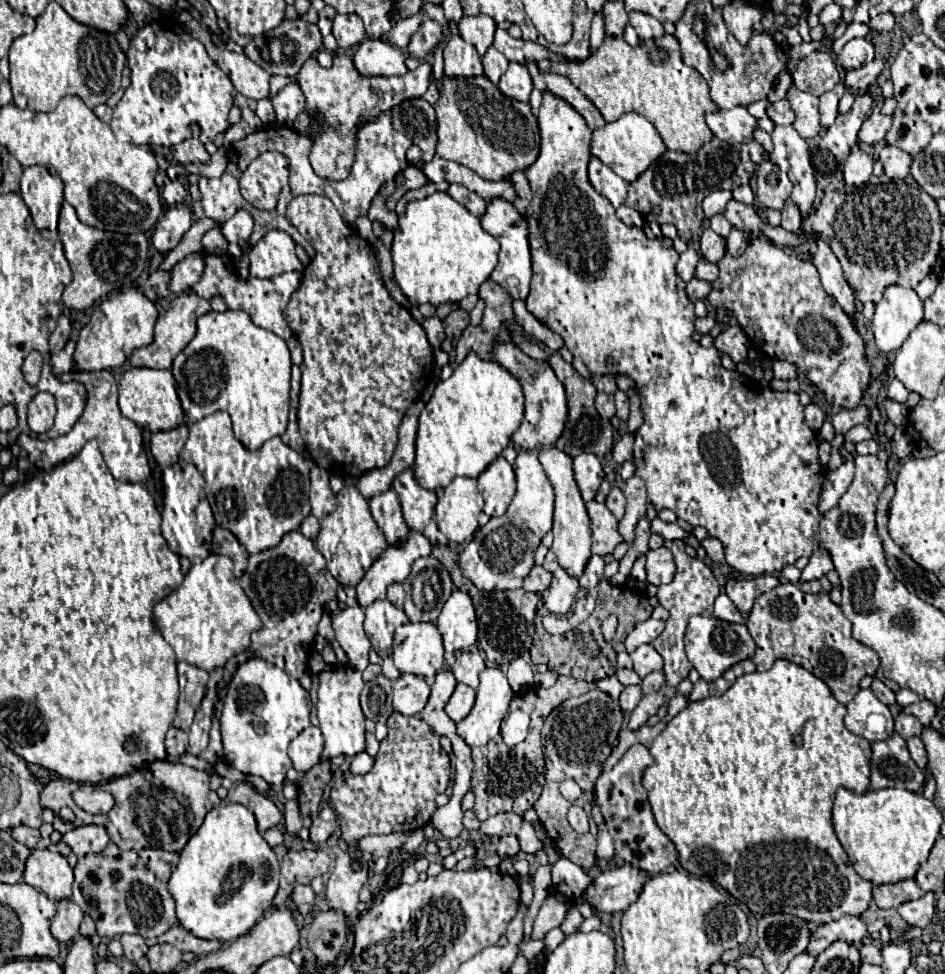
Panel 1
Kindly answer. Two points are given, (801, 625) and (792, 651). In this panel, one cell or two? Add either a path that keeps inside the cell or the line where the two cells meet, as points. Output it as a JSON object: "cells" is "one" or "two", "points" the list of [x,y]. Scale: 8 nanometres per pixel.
{"cells":"one","points":[[795,651]]}

